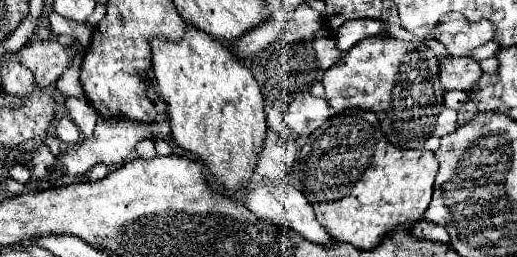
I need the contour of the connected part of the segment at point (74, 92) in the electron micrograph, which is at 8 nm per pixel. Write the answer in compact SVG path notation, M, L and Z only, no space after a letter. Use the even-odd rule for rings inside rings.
M76 53L76 57L72 59L72 65L68 65L68 69L64 69L64 73L60 75L60 79L56 81L56 87L58 91L64 95L64 97L80 97L80 99L86 99L84 97L84 89L80 85L80 61L82 61L82 55L84 53Z

